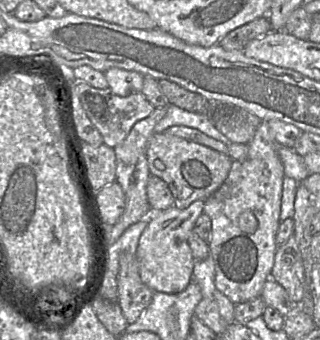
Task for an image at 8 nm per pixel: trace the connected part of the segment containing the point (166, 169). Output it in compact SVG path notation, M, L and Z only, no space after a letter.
M154 133L147 147L147 161L151 175L164 180L173 195L173 207L185 209L196 200L205 200L225 181L233 160L228 154L218 152L196 142Z

